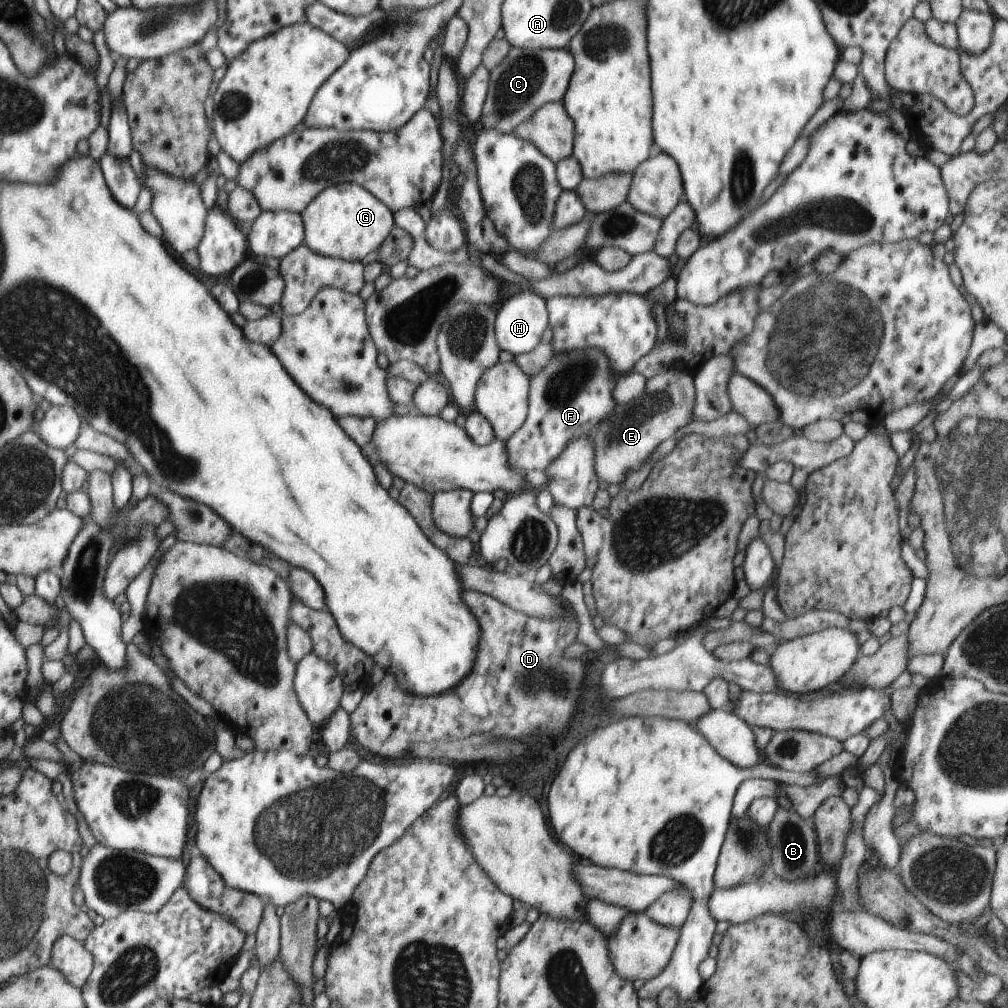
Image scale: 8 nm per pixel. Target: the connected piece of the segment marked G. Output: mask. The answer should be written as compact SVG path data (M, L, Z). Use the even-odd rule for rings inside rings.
M341 183L326 188L308 204L301 216L305 229L304 244L321 256L335 257L346 261L362 261L371 252L378 251L384 240L387 240L392 228L395 228L390 208L380 202L372 192L368 192L366 188L355 183Z

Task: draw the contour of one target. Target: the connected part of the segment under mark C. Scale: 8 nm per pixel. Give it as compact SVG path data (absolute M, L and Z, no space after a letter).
M512 47L508 55L489 72L490 86L479 127L494 128L511 134L546 102L561 102L569 88L575 61L568 49L520 49Z

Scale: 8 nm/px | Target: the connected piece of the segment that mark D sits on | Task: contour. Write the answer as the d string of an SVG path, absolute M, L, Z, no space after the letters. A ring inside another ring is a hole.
M464 590L464 602L480 624L480 644L476 650L476 662L472 674L468 674L454 690L442 696L416 696L400 688L392 674L384 674L380 684L365 688L362 702L350 714L352 741L372 754L382 758L406 759L408 748L416 742L438 743L464 740L468 736L486 735L488 738L518 739L524 736L562 734L574 720L578 700L582 696L582 682L586 666L580 659L564 658L564 650L576 643L579 623L573 606L560 597L564 616L560 618L534 618L522 614L496 598L480 592Z

